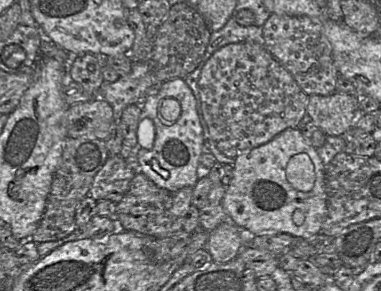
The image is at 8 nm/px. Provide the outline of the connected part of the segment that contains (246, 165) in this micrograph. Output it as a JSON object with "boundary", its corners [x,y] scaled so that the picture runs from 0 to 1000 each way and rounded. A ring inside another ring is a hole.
{"boundary":[[[748,443],[701,491],[617,540],[612,605],[585,677],[596,749],[664,808],[717,790],[806,821],[840,801],[858,742],[853,577],[829,509],[803,488],[785,443]],[[777,722],[798,735],[787,773],[769,763]]]}

